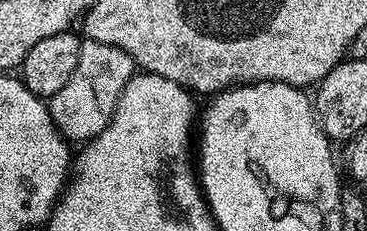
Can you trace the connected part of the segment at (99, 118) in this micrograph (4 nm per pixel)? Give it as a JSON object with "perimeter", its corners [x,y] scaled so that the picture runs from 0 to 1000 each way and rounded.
{"perimeter":[[[221,177],[213,277],[191,346],[161,398],[147,398],[142,424],[128,429],[131,481],[163,584],[196,623],[226,623],[267,589],[278,554],[300,537],[332,381],[343,381],[343,364],[373,303],[371,273],[332,208]]]}

